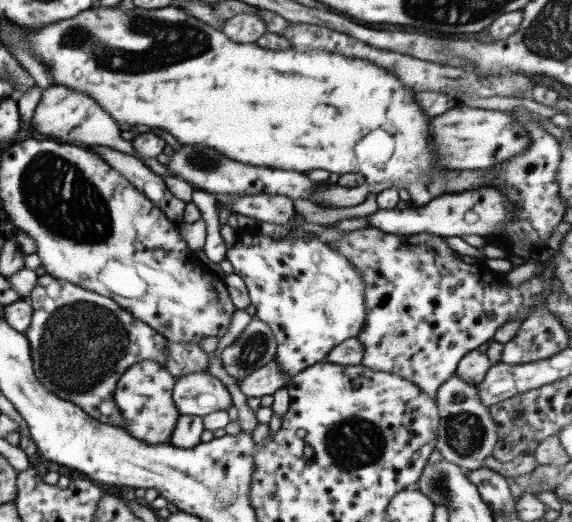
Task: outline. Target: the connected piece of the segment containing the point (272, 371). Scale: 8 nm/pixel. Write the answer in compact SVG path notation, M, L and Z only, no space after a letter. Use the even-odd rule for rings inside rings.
M274 360L262 365L262 368L258 368L258 370L253 370L243 379L237 380L237 385L247 397L261 398L268 396L268 394L273 395L282 386L286 386L288 382L290 382L290 378L283 374L278 363Z

